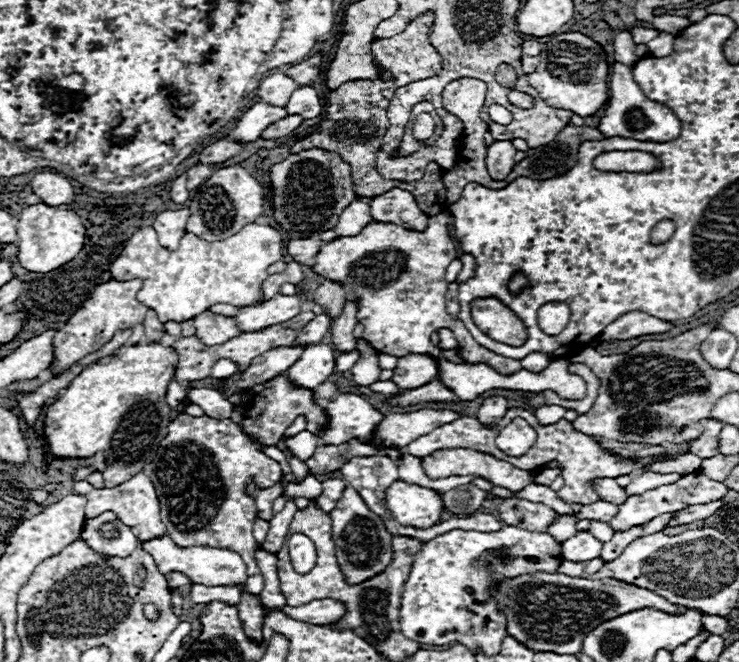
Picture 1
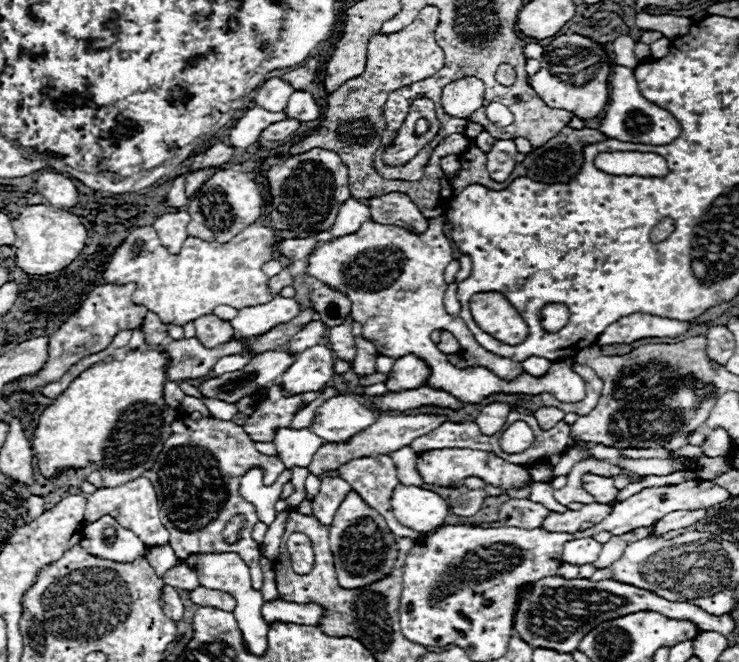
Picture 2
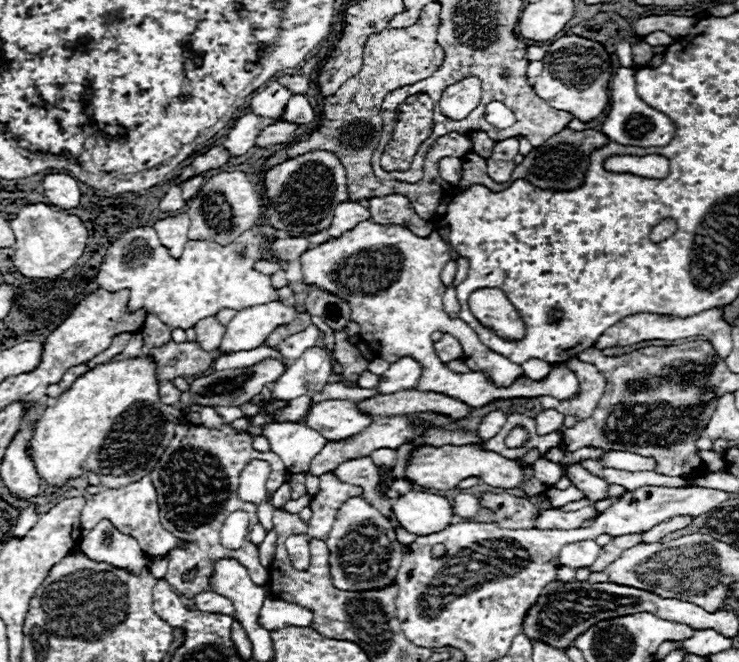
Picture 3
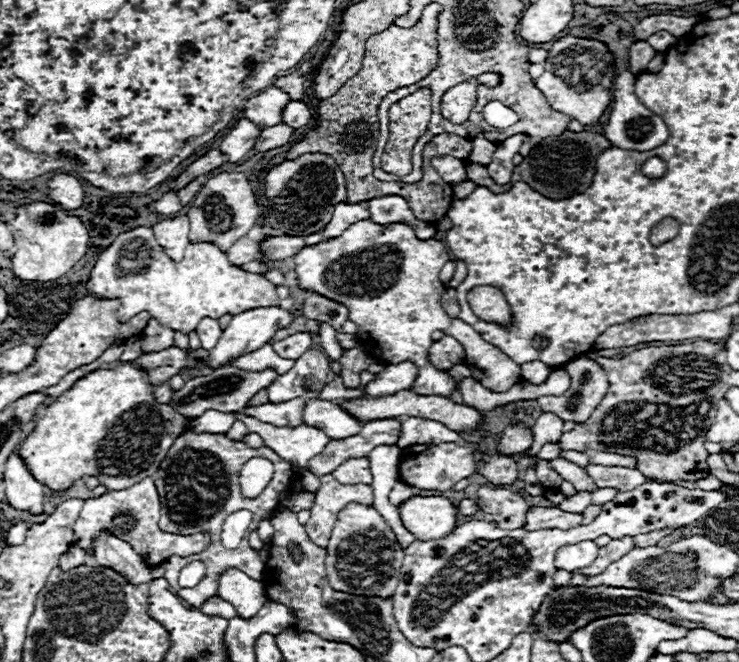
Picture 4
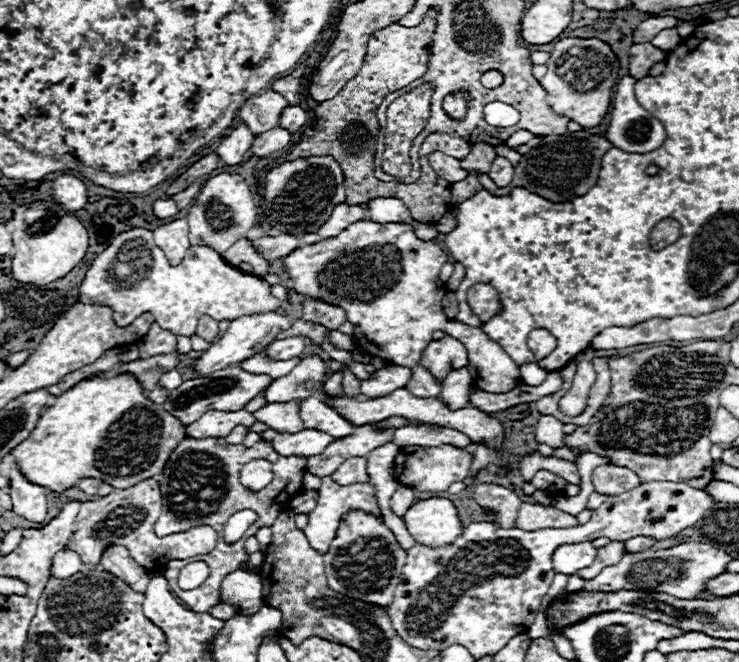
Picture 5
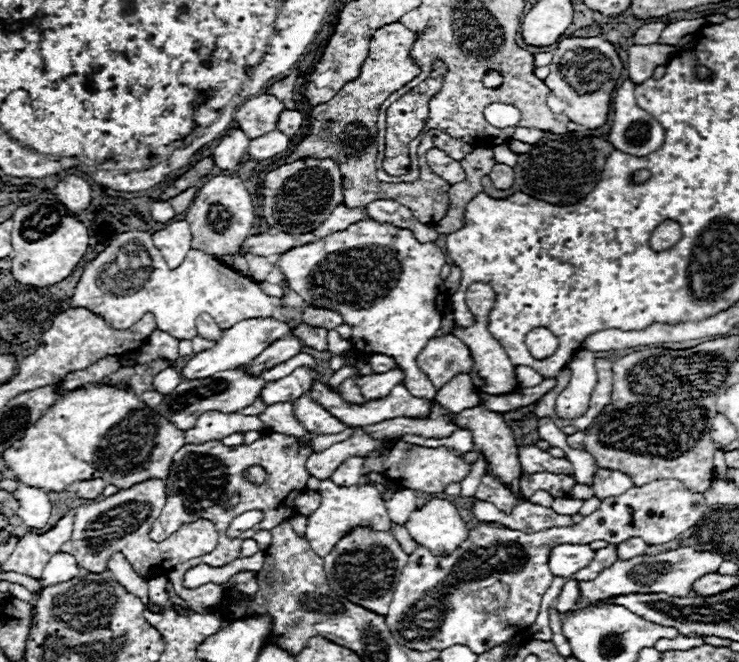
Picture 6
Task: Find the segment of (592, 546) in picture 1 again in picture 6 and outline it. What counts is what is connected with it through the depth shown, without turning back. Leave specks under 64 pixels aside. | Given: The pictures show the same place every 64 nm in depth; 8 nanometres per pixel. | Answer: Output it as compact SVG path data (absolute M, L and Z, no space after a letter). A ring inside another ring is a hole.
M560 544L550 550L548 564L554 576L568 578L580 568L586 568L594 558L594 550L586 544Z

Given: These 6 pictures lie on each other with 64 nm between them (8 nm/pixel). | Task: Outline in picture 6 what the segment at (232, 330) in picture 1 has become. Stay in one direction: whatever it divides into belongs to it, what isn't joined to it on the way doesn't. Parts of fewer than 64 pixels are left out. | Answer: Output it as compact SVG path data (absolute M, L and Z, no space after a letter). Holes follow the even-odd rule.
M200 314L198 320L196 320L196 330L198 330L198 336L200 338L206 338L206 340L218 340L222 336L222 330L218 328L218 324L208 316L208 314Z

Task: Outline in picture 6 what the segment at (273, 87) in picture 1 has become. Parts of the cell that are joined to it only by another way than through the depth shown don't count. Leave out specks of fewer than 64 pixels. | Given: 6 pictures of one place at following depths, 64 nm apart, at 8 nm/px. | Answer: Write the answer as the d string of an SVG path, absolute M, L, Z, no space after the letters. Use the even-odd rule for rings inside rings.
M270 94L252 96L234 114L234 122L242 132L246 132L250 140L254 140L258 136L264 136L276 130L276 122L282 110L284 110L284 104Z

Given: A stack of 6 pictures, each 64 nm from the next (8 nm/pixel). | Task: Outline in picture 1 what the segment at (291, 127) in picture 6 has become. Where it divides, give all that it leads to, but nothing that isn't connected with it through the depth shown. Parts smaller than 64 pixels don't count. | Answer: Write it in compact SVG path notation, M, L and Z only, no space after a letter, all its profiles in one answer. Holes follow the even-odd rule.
M300 86L298 90L292 92L292 96L286 104L286 110L288 110L288 114L298 114L304 120L310 120L322 112L322 106L320 106L320 98L316 96L314 88Z

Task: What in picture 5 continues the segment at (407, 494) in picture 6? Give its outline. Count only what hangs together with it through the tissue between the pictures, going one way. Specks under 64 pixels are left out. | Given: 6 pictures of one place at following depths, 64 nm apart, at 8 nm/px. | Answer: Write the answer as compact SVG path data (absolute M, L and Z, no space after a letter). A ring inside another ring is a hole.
M398 486L398 490L394 492L394 496L392 496L392 500L390 500L390 510L392 510L396 516L404 518L406 510L408 510L410 504L414 504L414 502L416 502L414 490L412 490L412 488L406 488L406 486Z

